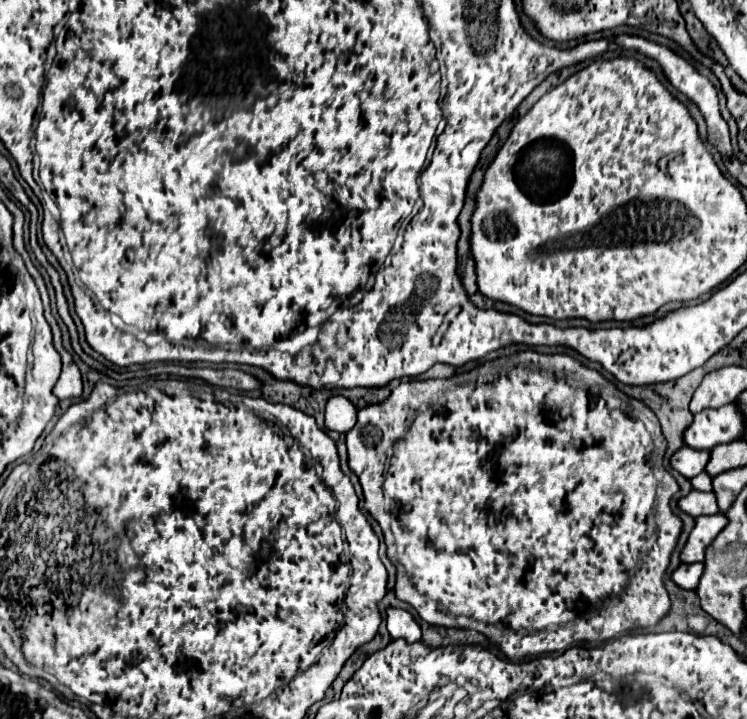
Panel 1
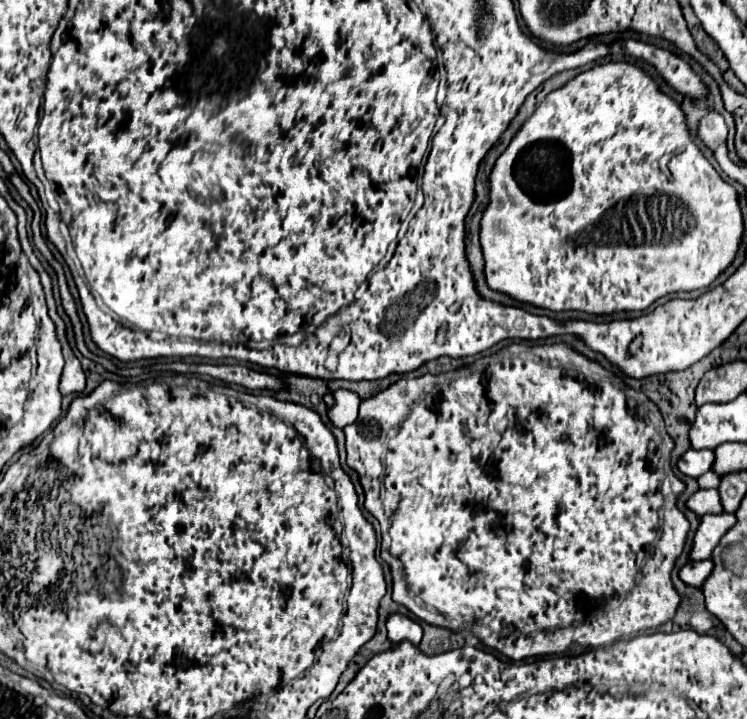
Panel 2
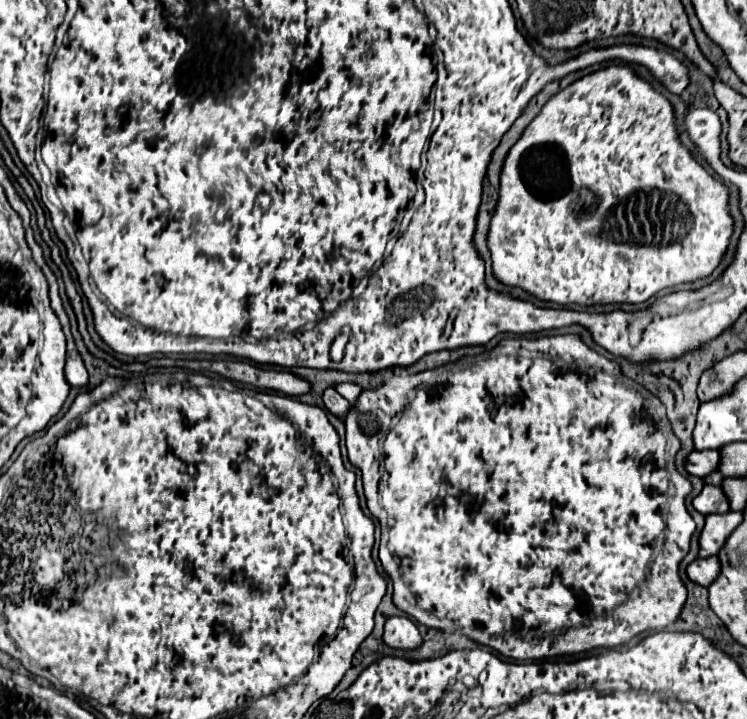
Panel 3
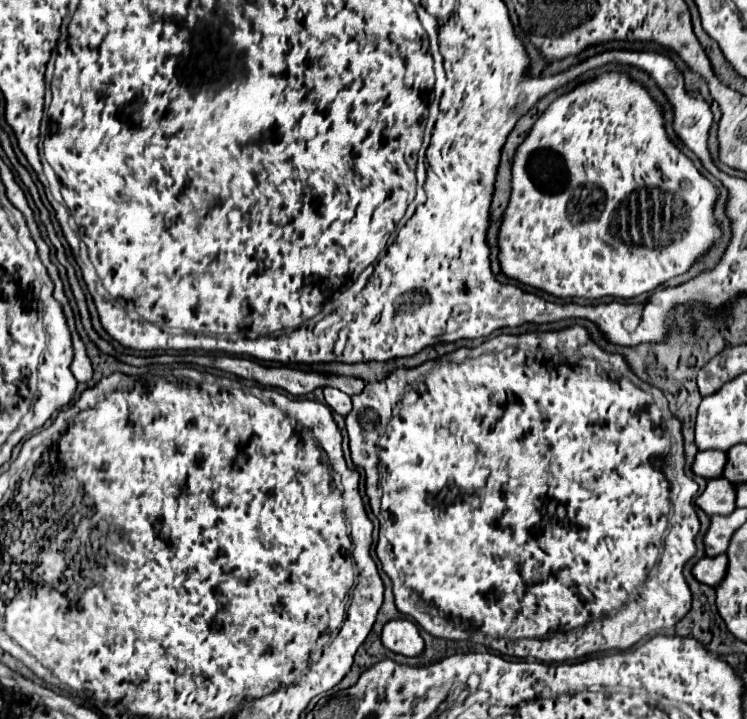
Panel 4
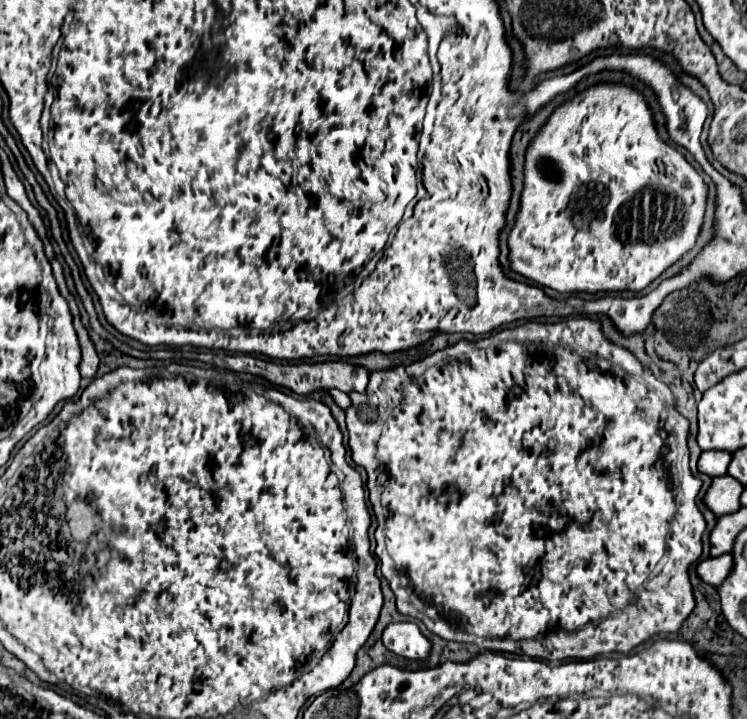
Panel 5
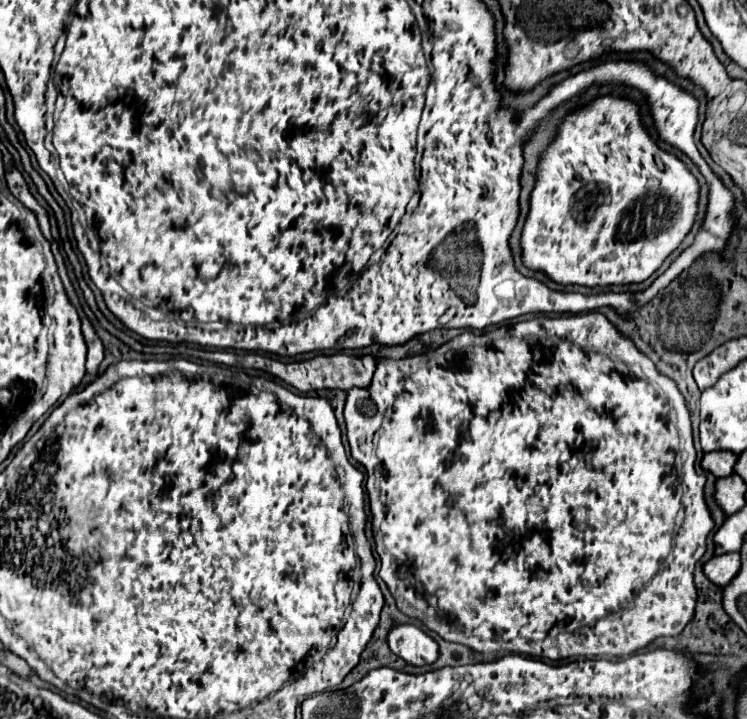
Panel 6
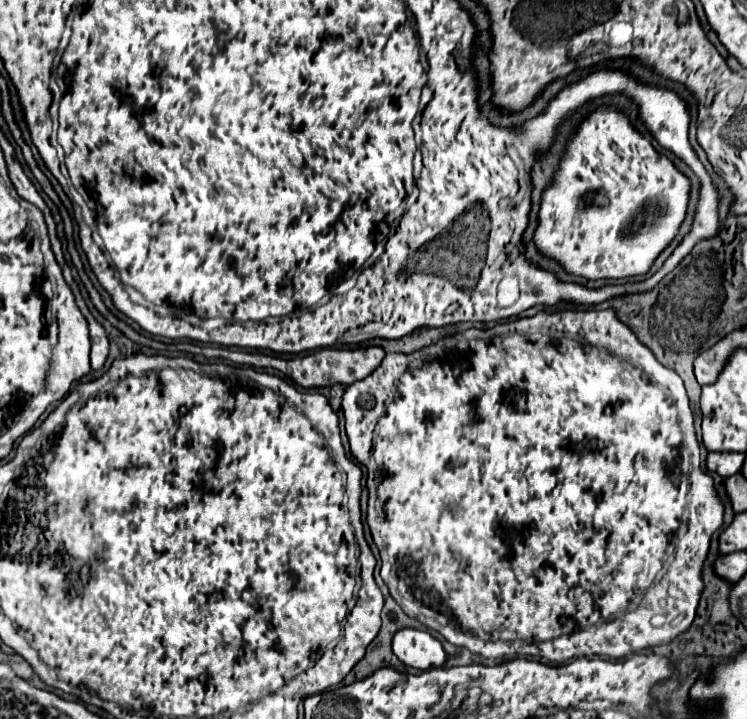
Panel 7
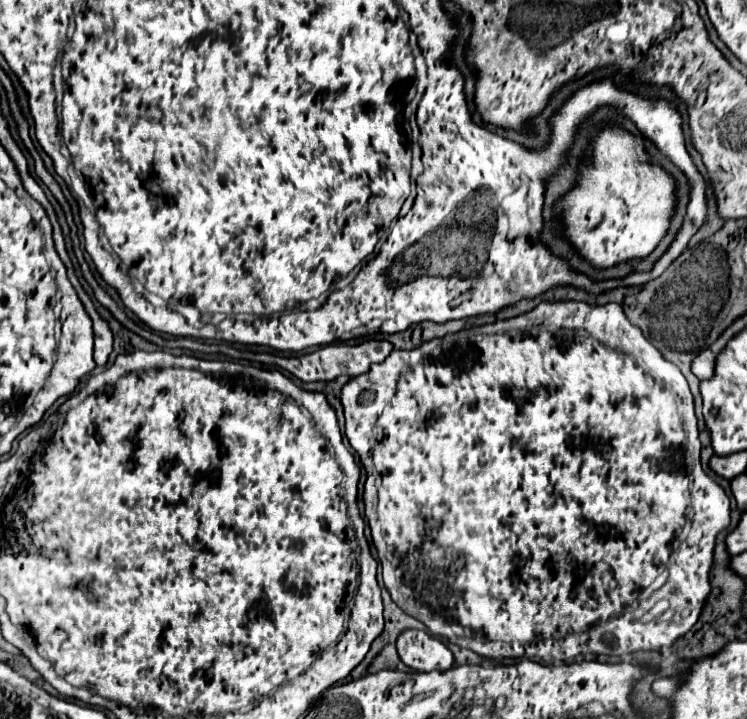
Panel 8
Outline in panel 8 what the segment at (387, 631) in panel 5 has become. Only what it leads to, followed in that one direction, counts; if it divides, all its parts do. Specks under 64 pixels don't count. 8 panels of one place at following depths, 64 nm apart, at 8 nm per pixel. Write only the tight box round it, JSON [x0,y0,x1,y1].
[396,630,454,672]

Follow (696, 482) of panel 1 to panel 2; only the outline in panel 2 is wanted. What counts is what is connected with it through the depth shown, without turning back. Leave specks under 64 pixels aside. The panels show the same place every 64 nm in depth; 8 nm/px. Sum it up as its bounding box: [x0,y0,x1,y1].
[698,470,720,489]

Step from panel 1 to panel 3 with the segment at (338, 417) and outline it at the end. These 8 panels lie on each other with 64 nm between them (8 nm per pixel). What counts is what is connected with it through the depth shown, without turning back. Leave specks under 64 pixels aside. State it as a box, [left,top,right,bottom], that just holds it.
[335,384,362,410]

